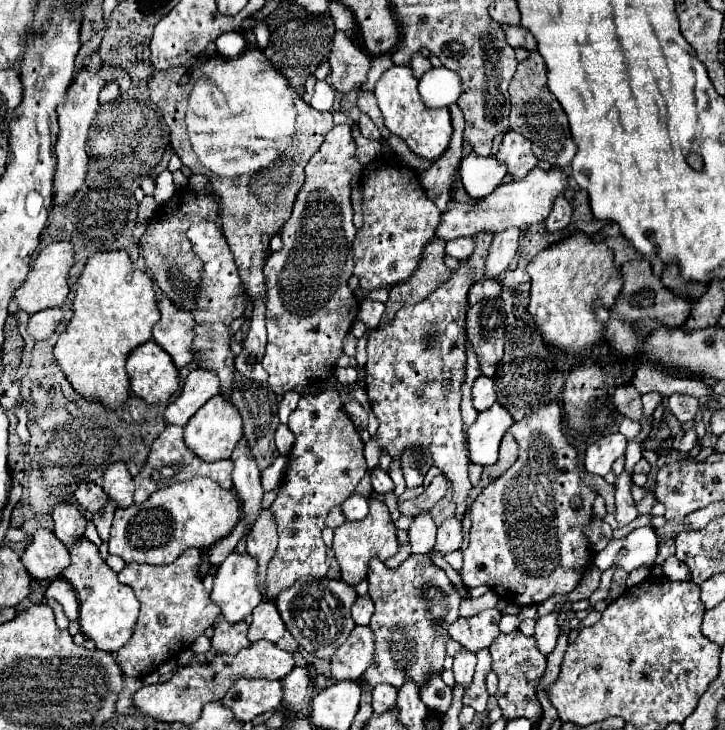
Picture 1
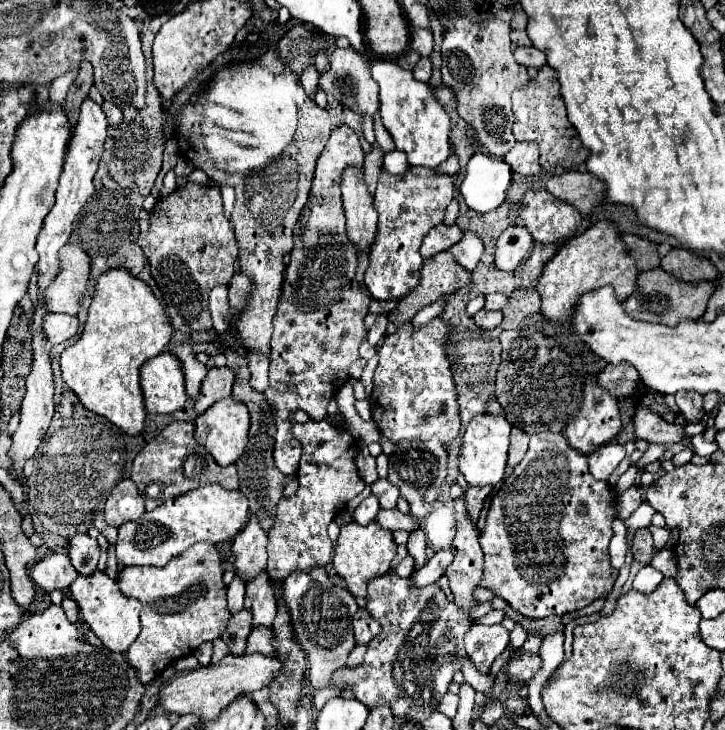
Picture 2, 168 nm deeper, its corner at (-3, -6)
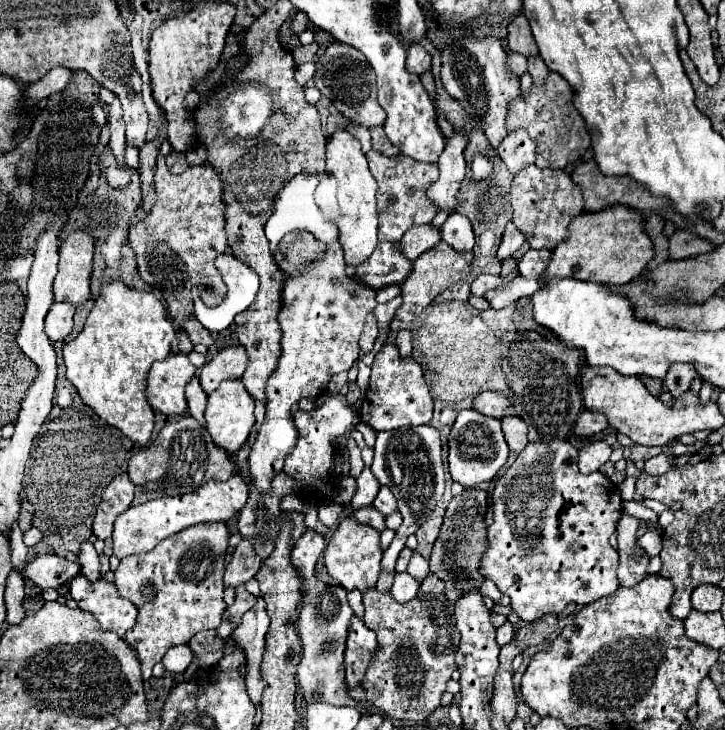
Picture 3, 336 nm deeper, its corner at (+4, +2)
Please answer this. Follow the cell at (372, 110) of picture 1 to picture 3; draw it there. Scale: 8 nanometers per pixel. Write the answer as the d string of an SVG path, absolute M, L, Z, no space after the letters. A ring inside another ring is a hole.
M370 129L370 133L372 133L372 147L374 147L378 153L382 153L382 155L386 155L386 157L396 157L396 155L400 153L398 147L394 147L394 145L388 141L384 129Z

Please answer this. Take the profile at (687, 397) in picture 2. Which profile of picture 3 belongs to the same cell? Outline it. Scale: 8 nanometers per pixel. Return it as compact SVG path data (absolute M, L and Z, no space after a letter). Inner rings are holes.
M672 363L670 371L666 373L664 385L668 387L672 397L680 397L696 377L696 369L692 363Z

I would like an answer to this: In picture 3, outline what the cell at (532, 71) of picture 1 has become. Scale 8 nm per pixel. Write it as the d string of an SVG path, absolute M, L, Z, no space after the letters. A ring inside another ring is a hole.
M550 73L542 87L532 87L528 97L520 95L520 99L512 101L512 109L508 113L508 131L514 131L518 127L526 127L530 131L530 137L536 139L538 167L564 169L576 163L590 147L590 135L572 105L572 89L558 73Z

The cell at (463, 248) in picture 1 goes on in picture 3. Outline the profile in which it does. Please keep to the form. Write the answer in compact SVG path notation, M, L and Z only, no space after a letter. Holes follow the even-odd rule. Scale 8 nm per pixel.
M454 213L446 219L446 223L440 227L440 235L456 251L472 251L472 247L474 247L472 225L460 213Z

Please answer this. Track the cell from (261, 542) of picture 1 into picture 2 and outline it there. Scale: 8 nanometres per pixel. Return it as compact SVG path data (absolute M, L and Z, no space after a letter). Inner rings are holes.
M261 571L247 583L247 597L251 597L253 601L253 623L271 627L277 615L277 595L267 571Z

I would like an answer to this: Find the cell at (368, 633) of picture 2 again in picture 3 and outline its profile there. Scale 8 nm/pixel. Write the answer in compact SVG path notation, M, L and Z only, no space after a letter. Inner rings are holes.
M354 617L350 635L346 641L346 683L348 687L358 687L364 679L368 663L376 657L376 635L364 625L362 619Z

